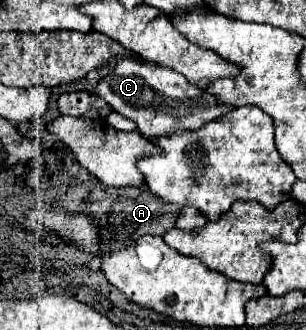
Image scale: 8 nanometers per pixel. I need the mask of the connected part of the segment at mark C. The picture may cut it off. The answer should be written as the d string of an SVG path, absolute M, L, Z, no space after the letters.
M123 56L123 58L119 58L115 64L113 64L113 68L111 68L111 72L105 76L105 78L101 78L99 82L97 82L97 86L95 86L95 90L91 90L91 94L95 94L95 96L99 96L99 98L103 98L109 106L111 106L111 110L113 112L119 112L119 114L123 114L125 118L129 118L129 120L133 120L137 126L139 126L139 132L145 136L145 138L153 138L153 136L163 136L163 134L173 134L175 130L193 130L193 128L199 128L199 126L203 126L203 122L209 122L209 120L215 120L215 118L219 118L219 116L223 116L223 114L227 114L229 110L233 110L233 108L229 108L229 106L221 106L221 104L217 104L215 102L215 96L211 96L211 94L207 94L205 90L201 90L199 86L195 86L195 84L191 84L191 82L187 82L187 78L183 76L183 74L179 74L179 72L175 72L175 70L167 70L165 66L159 66L159 64L155 64L155 62L147 62L147 60L141 60L141 58L129 58L129 56Z

